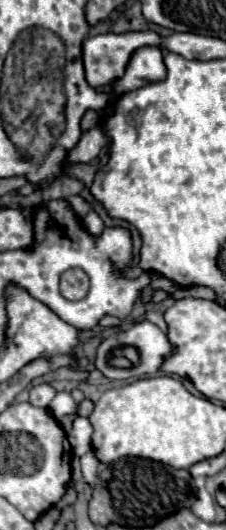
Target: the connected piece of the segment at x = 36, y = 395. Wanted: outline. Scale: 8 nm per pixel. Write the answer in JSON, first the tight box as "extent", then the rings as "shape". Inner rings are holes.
{"extent":[29,383,55,407],"shape":[[[41,383],[41,385],[35,385],[31,391],[29,391],[29,403],[33,407],[47,407],[51,403],[51,399],[55,397],[55,389],[47,383]]]}

